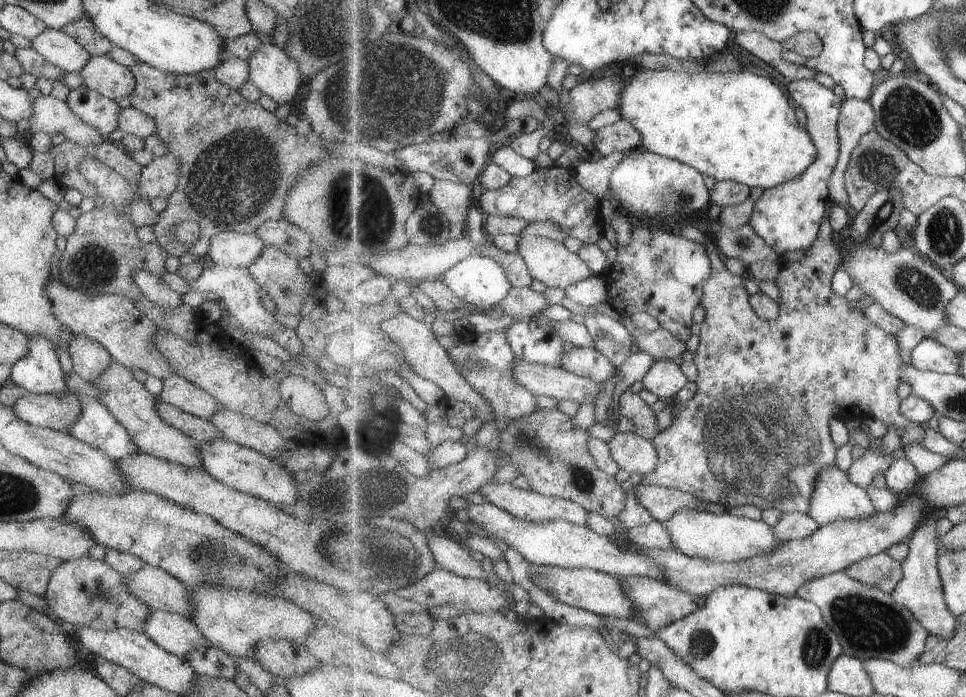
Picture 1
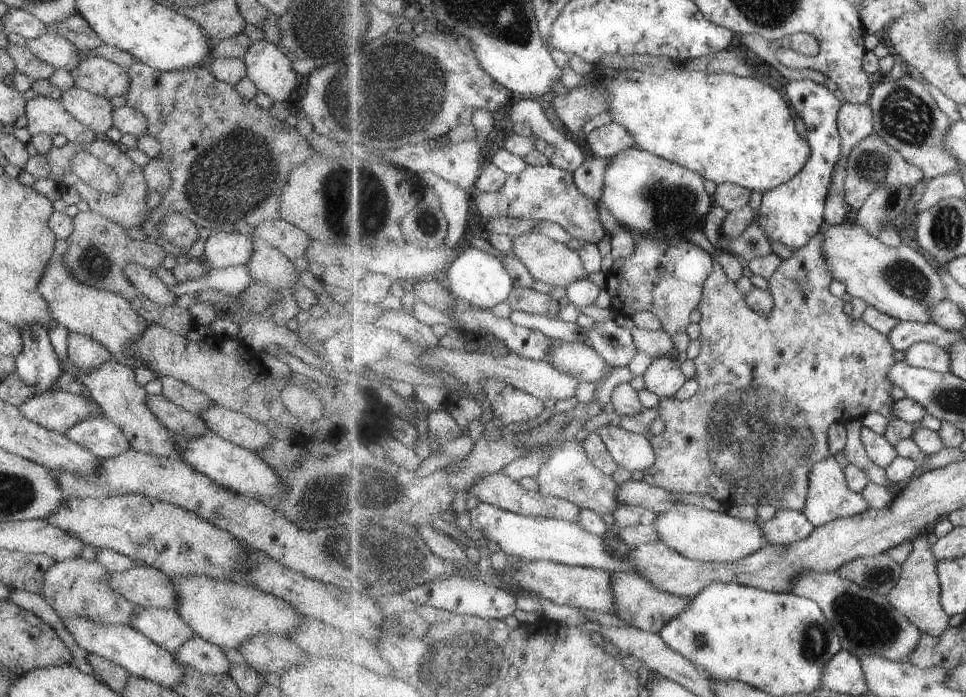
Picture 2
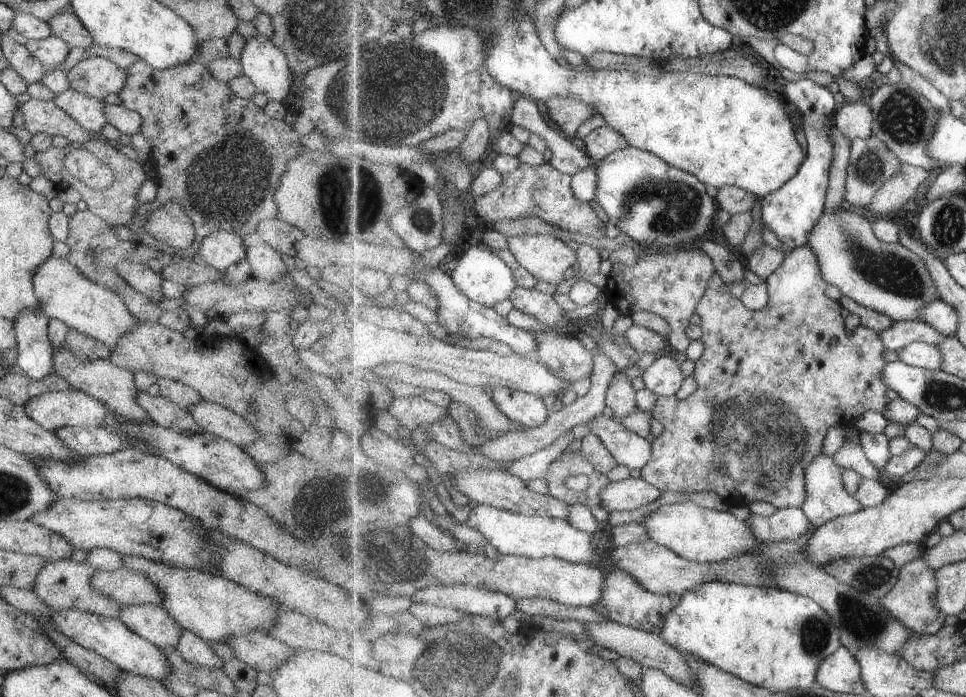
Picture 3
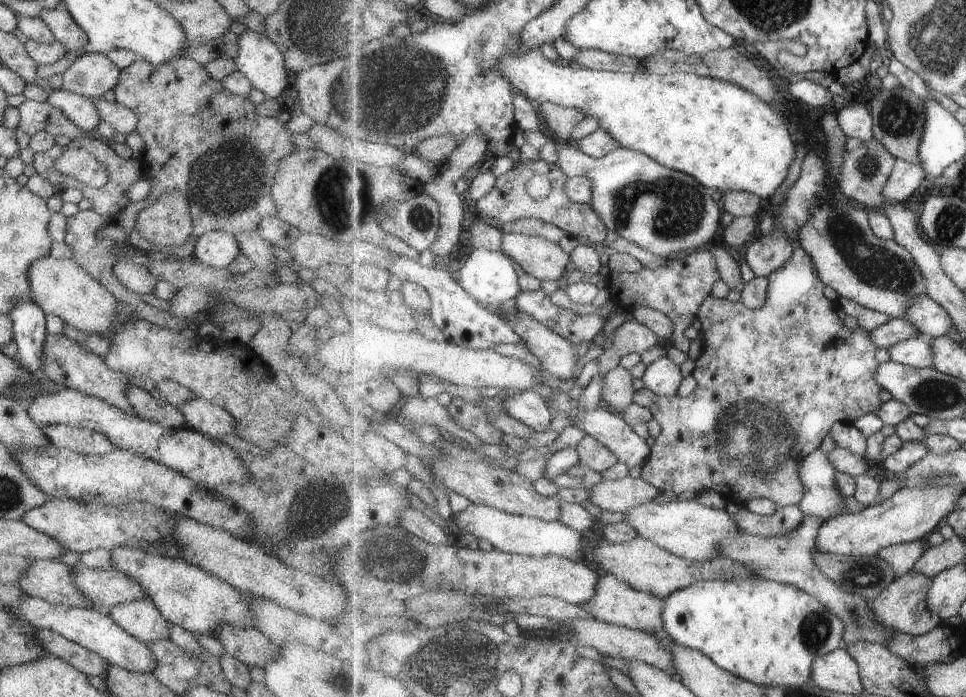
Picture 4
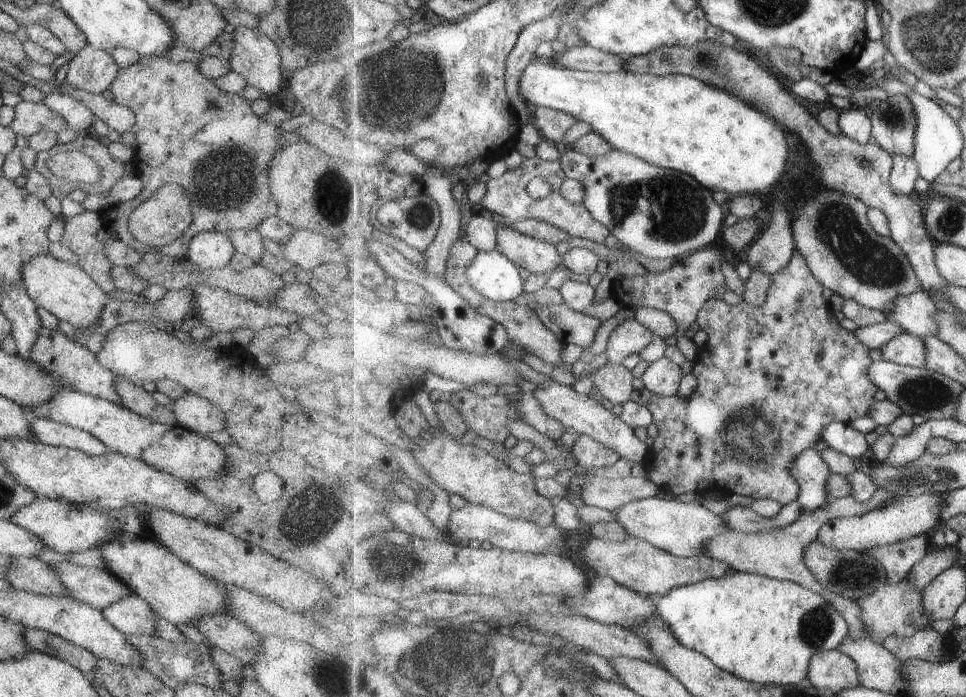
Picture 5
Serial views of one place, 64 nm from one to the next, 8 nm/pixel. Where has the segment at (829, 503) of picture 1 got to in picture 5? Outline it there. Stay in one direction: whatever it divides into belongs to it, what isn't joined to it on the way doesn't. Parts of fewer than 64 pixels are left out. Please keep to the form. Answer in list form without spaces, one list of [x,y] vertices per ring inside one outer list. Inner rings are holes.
[[[813,448],[801,452],[790,471],[800,484],[799,502],[805,512],[823,508],[829,500],[827,479],[833,474],[822,454]]]

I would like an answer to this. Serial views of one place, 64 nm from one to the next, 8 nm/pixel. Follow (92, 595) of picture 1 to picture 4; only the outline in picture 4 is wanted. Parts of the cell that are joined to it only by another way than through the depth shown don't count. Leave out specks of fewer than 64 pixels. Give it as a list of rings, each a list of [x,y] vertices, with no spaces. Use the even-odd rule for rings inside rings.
[[[31,559],[22,572],[18,586],[26,595],[39,597],[51,604],[93,607],[72,580],[72,568],[51,559]]]

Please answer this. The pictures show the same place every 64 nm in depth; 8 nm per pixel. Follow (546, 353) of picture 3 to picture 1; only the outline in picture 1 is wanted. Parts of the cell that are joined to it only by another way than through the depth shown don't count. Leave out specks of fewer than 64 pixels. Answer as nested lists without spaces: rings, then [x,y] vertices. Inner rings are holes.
[[[569,345],[569,350],[564,354],[561,367],[580,377],[603,383],[615,376],[619,367],[609,357],[599,352],[595,347],[574,347]]]

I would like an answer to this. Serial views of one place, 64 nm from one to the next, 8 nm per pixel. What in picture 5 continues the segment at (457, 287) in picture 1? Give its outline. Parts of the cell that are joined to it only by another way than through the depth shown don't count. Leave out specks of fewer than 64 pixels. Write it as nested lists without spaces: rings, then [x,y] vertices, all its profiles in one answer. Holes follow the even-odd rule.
[[[497,250],[479,251],[467,274],[476,291],[497,302],[515,300],[524,291],[519,267]]]

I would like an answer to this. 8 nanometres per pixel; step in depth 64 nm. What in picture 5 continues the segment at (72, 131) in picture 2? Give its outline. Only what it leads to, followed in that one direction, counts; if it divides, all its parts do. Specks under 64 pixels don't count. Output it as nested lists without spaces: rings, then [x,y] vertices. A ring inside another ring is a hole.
[[[20,101],[12,107],[14,116],[9,125],[13,133],[25,139],[45,129],[55,134],[62,128],[69,128],[65,121],[43,103]]]

